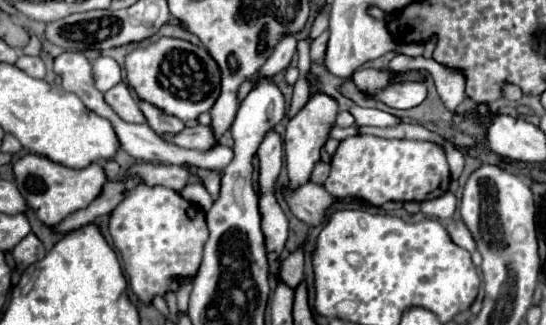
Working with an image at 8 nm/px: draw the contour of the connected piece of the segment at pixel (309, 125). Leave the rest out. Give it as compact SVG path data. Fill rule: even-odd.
M315 92L309 96L307 104L289 120L287 132L285 132L285 156L287 156L287 172L289 172L291 190L297 190L299 186L309 182L315 164L321 160L321 148L325 146L329 132L335 126L335 118L337 118L337 100L323 92Z

